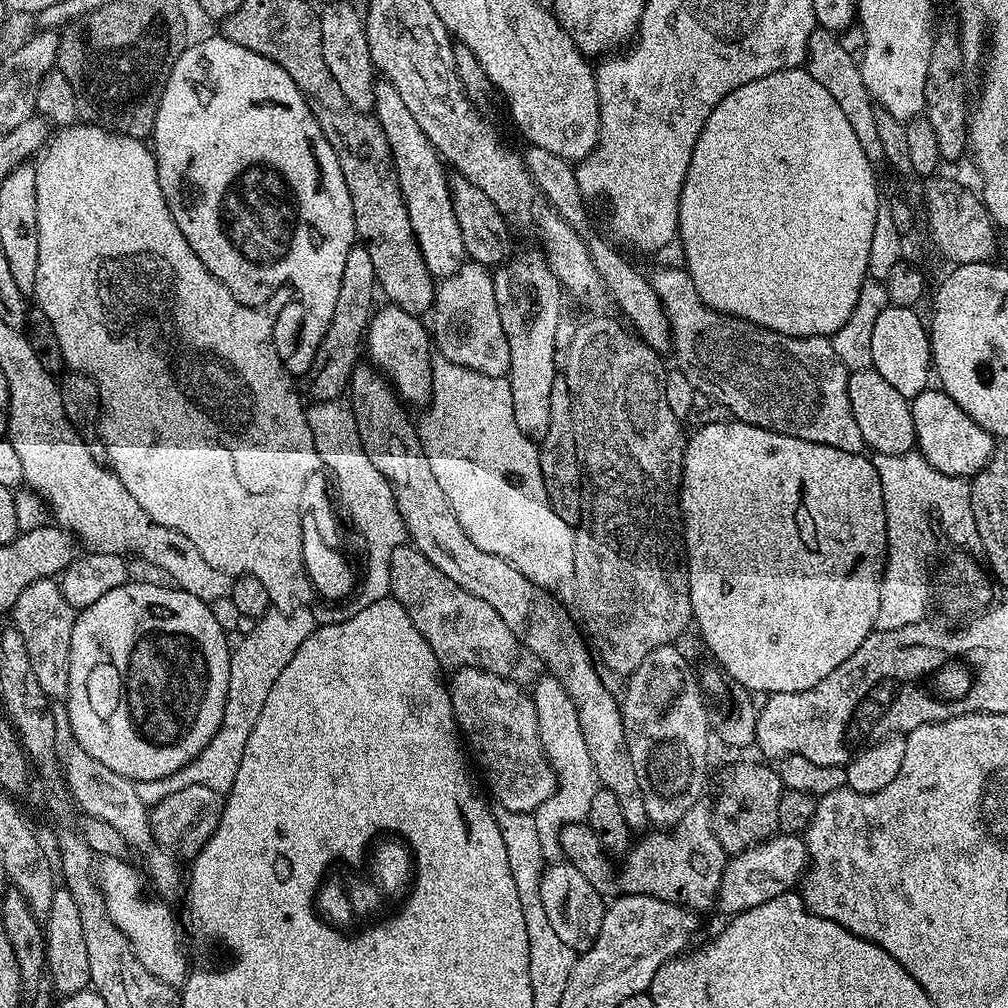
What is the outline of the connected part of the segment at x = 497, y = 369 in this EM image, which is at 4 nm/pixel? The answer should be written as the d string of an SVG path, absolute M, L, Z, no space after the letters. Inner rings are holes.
M465 262L454 274L439 281L436 298L432 301L430 336L443 359L458 366L466 366L478 374L507 376L511 367L510 342L506 330L502 330L502 318L498 318L498 302L494 302L493 273L485 265Z

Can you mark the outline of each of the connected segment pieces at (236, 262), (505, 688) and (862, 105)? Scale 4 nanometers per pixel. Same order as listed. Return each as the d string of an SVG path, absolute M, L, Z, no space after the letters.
M223 34L208 36L197 44L189 43L178 62L174 62L174 70L170 70L168 81L164 83L150 140L154 145L158 182L162 186L166 206L170 206L174 222L178 222L178 230L182 230L186 242L190 242L190 250L202 258L202 266L206 266L206 270L210 270L210 274L214 274L214 278L218 278L218 282L222 282L222 286L226 286L240 304L259 306L280 288L289 288L295 295L296 292L300 295L304 303L304 348L296 348L286 356L286 367L296 378L300 378L303 372L304 375L311 373L314 354L318 354L318 346L322 346L322 338L326 338L326 329L334 315L338 286L342 286L342 269L346 267L346 254L350 254L358 237L354 226L354 206L350 202L346 178L342 178L342 166L338 166L338 154L334 154L334 146L330 146L326 134L322 134L322 126L318 126L306 98L298 86L294 86L294 78L290 78L282 66L270 62L270 58L262 58L262 54L254 54L254 50L238 46L238 42L230 42Z
M458 668L451 673L448 693L452 699L452 717L456 720L456 727L460 729L475 767L478 772L480 767L492 791L491 799L496 799L495 803L506 810L535 813L536 808L546 802L546 798L556 793L556 771L544 757L538 734L538 714L531 695L527 691L523 692L514 681L507 676L490 674L477 668Z
M815 27L808 39L808 59L806 67L808 73L829 92L830 98L838 102L838 107L842 114L846 114L846 119L850 122L850 127L854 129L854 135L858 138L862 150L866 150L868 157L873 162L884 160L884 147L882 138L878 138L878 122L876 121L877 105L872 96L868 93L866 82L862 82L860 65L857 57L848 53L848 48L843 44L841 37L835 32L827 32L825 28Z

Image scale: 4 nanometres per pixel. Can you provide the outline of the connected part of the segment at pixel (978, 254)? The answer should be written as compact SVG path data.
M932 178L923 185L922 205L928 211L928 232L936 243L936 248L949 260L949 265L987 264L998 252L998 229L995 220L988 213L988 207L979 195L976 196L968 188L963 188L956 180L940 180Z

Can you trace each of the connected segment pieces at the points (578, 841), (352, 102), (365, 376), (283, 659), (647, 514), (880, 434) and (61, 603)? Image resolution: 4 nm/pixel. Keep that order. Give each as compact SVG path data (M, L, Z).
M701 802L687 812L671 830L652 830L640 841L638 839L623 857L624 865L617 870L611 864L609 853L594 829L583 824L568 824L560 832L560 855L574 870L579 870L605 898L626 895L652 895L674 904L701 910L717 903L720 878L724 872L726 853L718 842L714 827L714 816L709 805Z
M328 4L319 13L322 30L322 58L326 58L326 66L334 82L338 82L338 90L346 98L350 106L359 112L371 113L374 109L374 90L378 73L370 58L370 46L364 29L364 16L356 13L352 4Z
M357 363L352 372L351 396L350 407L358 426L360 445L370 462L374 462L374 470L378 470L378 474L382 474L391 486L411 547L438 566L450 582L462 586L462 590L470 590L474 598L482 598L482 602L494 606L498 618L510 626L523 647L527 651L529 648L548 667L545 669L560 681L576 707L578 726L582 730L582 738L586 738L586 750L590 750L590 762L594 762L601 785L618 798L623 817L632 830L647 829L646 802L642 802L642 786L638 786L638 774L634 771L634 762L630 762L620 700L612 697L611 690L604 685L600 677L601 669L577 621L572 621L567 610L555 604L552 601L555 599L530 582L526 574L514 570L514 566L502 558L478 550L478 546L466 538L466 530L462 530L462 522L458 522L458 514L454 514L450 498L446 498L442 486L438 486L438 478L434 478L430 458L426 458L426 450L420 441L417 421L408 417L409 409L396 395L396 389L383 372L371 363Z
M300 606L290 612L270 610L251 625L252 628L240 640L240 645L231 649L230 682L226 694L226 706L222 714L222 726L218 726L218 734L206 742L206 750L198 754L182 770L157 780L135 781L138 798L146 805L162 802L169 794L177 790L186 790L186 786L210 786L210 790L227 794L234 786L234 778L238 774L238 766L242 766L242 753L246 750L246 741L254 731L258 722L258 714L262 714L262 706L266 706L266 697L274 687L278 674L286 670L286 662L294 658L298 646L310 638L310 634L318 627L313 609Z
M596 314L593 320L588 320L585 324L580 324L576 328L576 333L572 336L572 341L568 344L568 361L562 364L562 379L568 383L570 390L570 398L572 399L572 409L574 410L574 442L576 443L576 459L580 461L580 469L584 472L584 489L582 490L582 514L580 515L580 523L575 525L576 541L574 542L574 578L572 579L571 587L576 588L576 604L580 607L579 619L582 621L583 631L586 633L587 639L590 641L591 647L598 653L599 661L603 667L609 668L612 672L617 672L620 678L626 678L634 670L638 670L638 666L642 666L642 658L646 658L646 654L650 654L650 650L654 650L658 646L666 646L667 644L676 644L676 632L684 632L693 623L692 607L690 606L690 582L688 581L688 562L686 559L686 549L684 547L684 534L682 531L682 517L680 514L680 479L684 476L684 445L686 443L686 431L682 425L681 417L674 414L674 410L670 410L670 405L666 402L666 367L662 361L661 353L655 352L654 349L644 343L639 336L633 334L623 323L619 324L616 320L611 320L610 317L604 316L608 314Z
M873 367L851 373L848 378L848 393L850 394L850 410L854 410L854 422L858 422L858 430L862 430L865 445L873 453L888 455L904 455L916 448L916 435L914 434L914 418L909 397L898 394L882 374L878 374Z
M53 577L31 583L18 596L18 602L10 613L11 623L22 634L39 686L52 700L63 699L68 694L70 641L76 613L66 602L59 583Z

